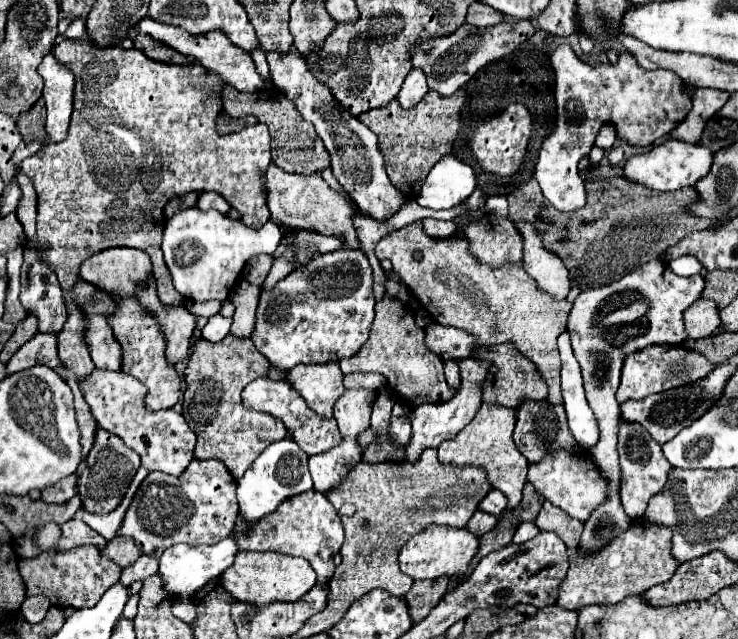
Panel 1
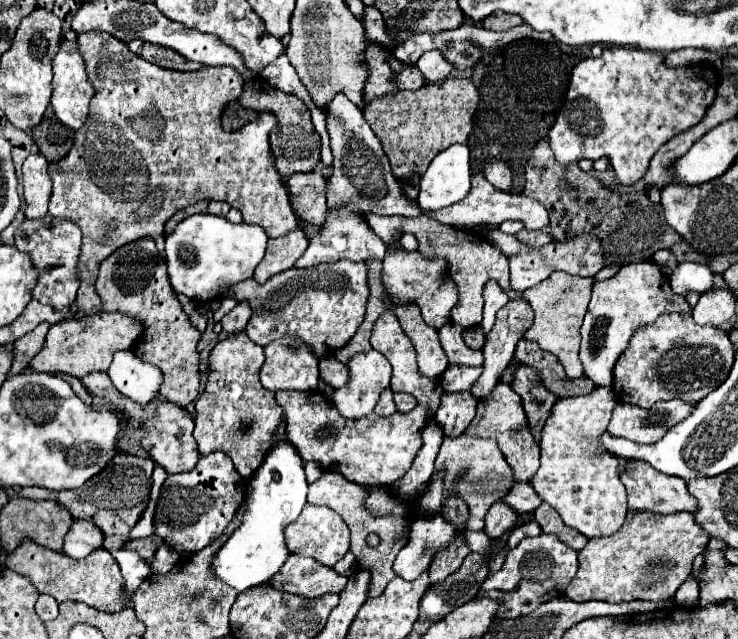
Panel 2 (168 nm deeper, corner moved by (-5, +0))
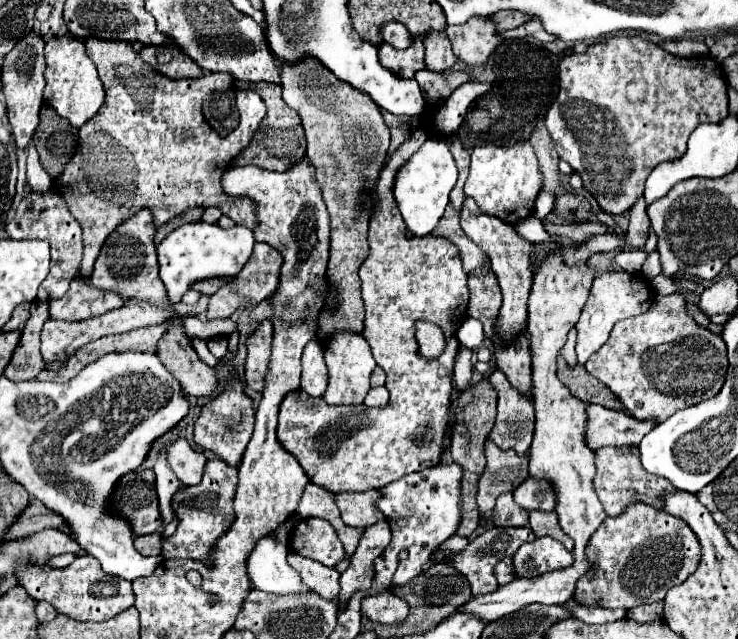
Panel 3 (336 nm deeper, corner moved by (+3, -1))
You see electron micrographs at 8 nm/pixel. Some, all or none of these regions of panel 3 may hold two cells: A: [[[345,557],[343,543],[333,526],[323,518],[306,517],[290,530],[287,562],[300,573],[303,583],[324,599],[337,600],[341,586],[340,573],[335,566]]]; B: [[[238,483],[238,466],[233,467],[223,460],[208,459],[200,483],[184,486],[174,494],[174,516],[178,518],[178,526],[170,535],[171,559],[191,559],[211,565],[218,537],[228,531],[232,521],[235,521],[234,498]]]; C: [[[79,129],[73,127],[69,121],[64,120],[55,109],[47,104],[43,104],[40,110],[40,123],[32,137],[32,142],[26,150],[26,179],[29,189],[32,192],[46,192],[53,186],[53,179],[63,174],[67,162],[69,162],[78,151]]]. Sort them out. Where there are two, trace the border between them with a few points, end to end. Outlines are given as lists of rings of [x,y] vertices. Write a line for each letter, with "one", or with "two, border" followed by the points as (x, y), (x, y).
A: two, border (289, 551), (298, 552), (334, 568)
B: one
C: two, border (31, 143), (37, 151), (40, 165), (53, 178)

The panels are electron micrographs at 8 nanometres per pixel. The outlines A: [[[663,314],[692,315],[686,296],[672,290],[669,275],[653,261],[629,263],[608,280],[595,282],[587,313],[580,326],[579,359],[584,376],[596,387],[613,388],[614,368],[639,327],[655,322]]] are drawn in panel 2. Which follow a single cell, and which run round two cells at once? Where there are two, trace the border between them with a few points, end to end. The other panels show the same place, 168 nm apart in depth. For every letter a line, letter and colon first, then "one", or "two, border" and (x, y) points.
A: one

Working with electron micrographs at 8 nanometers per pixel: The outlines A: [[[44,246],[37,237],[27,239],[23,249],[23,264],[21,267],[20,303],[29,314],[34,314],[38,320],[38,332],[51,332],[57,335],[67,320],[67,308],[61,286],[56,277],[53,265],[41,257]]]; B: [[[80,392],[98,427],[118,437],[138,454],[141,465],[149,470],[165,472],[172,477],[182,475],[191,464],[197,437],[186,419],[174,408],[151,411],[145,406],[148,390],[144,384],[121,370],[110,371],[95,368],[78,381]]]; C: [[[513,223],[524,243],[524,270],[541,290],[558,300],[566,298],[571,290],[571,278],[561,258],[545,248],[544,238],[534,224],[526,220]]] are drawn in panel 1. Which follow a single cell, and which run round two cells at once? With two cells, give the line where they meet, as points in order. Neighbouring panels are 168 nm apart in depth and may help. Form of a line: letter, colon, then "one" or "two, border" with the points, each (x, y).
A: one
B: one
C: one

